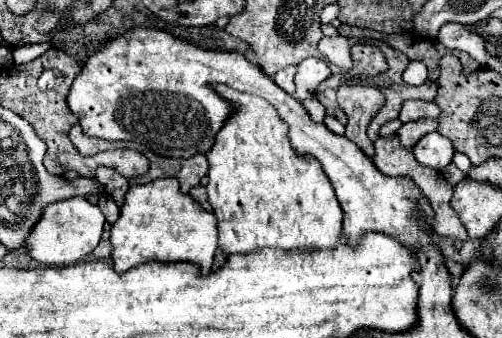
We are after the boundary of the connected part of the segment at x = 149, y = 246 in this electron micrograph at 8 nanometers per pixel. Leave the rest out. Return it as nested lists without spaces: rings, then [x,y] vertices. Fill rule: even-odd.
[[[173,178],[155,180],[151,184],[133,186],[125,194],[125,204],[121,206],[121,216],[111,228],[113,244],[113,268],[123,274],[129,268],[135,268],[141,262],[191,262],[199,266],[201,274],[209,274],[213,264],[213,254],[217,250],[217,218],[211,212],[205,212],[189,194],[179,190],[179,184]]]

